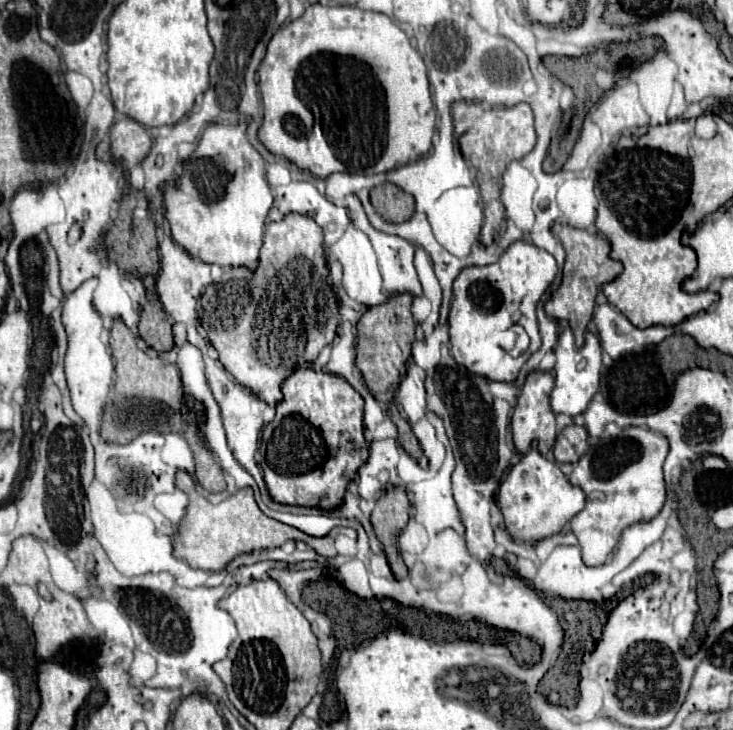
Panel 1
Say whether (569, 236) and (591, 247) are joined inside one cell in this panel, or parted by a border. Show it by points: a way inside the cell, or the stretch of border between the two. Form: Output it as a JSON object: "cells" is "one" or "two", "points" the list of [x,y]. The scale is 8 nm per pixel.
{"cells":"one","points":[[591,243]]}

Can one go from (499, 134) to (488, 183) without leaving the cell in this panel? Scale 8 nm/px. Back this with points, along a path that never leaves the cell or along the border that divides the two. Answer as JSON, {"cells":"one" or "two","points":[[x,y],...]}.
{"cells":"one","points":[[493,160]]}

